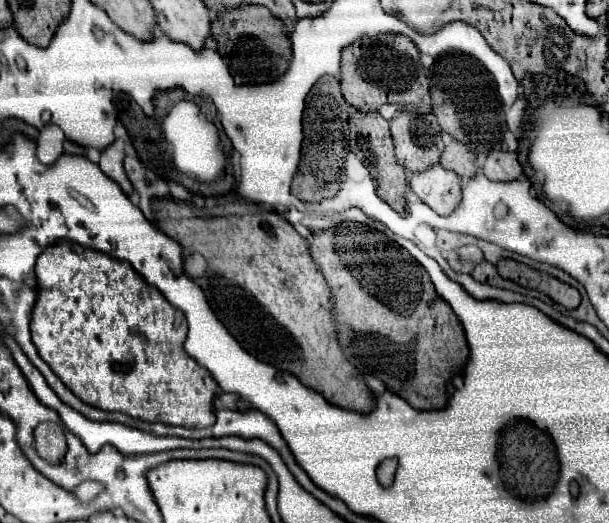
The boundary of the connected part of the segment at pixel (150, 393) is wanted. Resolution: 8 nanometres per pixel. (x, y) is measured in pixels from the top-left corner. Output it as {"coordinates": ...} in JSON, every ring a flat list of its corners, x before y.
{"coordinates":[[56,242,52,244,48,250,44,250,38,260,36,260,36,268,34,274,38,278,38,298,34,304,34,312,32,312,32,320,30,320,30,332,34,334,34,344,38,348,38,354,42,356,42,360,46,360,46,364,52,366,52,370,56,372,56,376,86,404,94,406,94,408,102,408,108,412,122,412,128,414,132,418,140,418,146,422,162,422,162,424,176,424,176,426,184,426,184,428,206,428,210,424,214,424,214,392,216,392,216,382,210,376,210,372,206,368,202,368,194,358,190,358,182,344,186,340,186,318,184,314,174,308,158,288,146,284,146,280,132,268,132,264,124,262,124,260,116,260,108,254,102,254,98,250,92,248,84,248,80,244,70,244,70,242]]}

